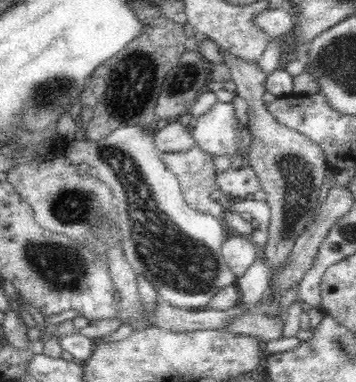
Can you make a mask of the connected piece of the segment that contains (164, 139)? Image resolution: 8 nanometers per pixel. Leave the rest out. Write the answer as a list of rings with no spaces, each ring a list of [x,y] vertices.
[[[178,119],[167,120],[153,128],[154,143],[161,153],[175,153],[195,148],[190,128],[184,127]]]

